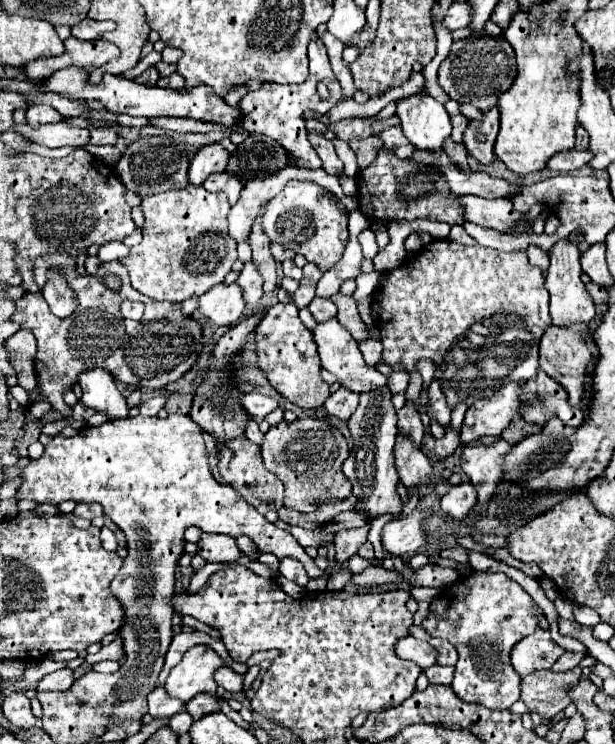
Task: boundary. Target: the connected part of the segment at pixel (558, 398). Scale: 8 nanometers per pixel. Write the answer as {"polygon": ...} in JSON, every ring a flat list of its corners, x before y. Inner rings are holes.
{"polygon":[[538,373,536,381,526,381,520,383,524,393,546,393,546,397,538,397,538,401,530,401,530,405,526,405,522,419,526,423,538,423,538,425,546,425,550,421,550,417,558,417,562,423,570,425,570,427,580,427,584,421,584,413,580,409,574,409,568,405,566,401,566,391,554,381,548,379,546,373]]}

